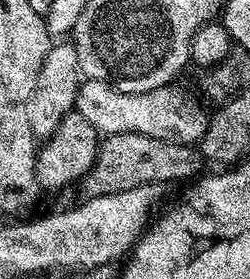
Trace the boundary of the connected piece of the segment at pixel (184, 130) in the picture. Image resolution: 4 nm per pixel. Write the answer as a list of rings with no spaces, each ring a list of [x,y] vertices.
[[[82,80],[77,86],[77,104],[75,112],[78,113],[95,127],[98,134],[108,135],[111,133],[138,133],[139,135],[151,135],[151,139],[163,139],[164,141],[174,141],[180,145],[193,145],[200,142],[205,133],[205,128],[209,125],[207,113],[201,110],[201,105],[193,97],[188,97],[177,83],[170,83],[152,89],[146,93],[121,93],[113,85],[108,85],[102,81]]]

